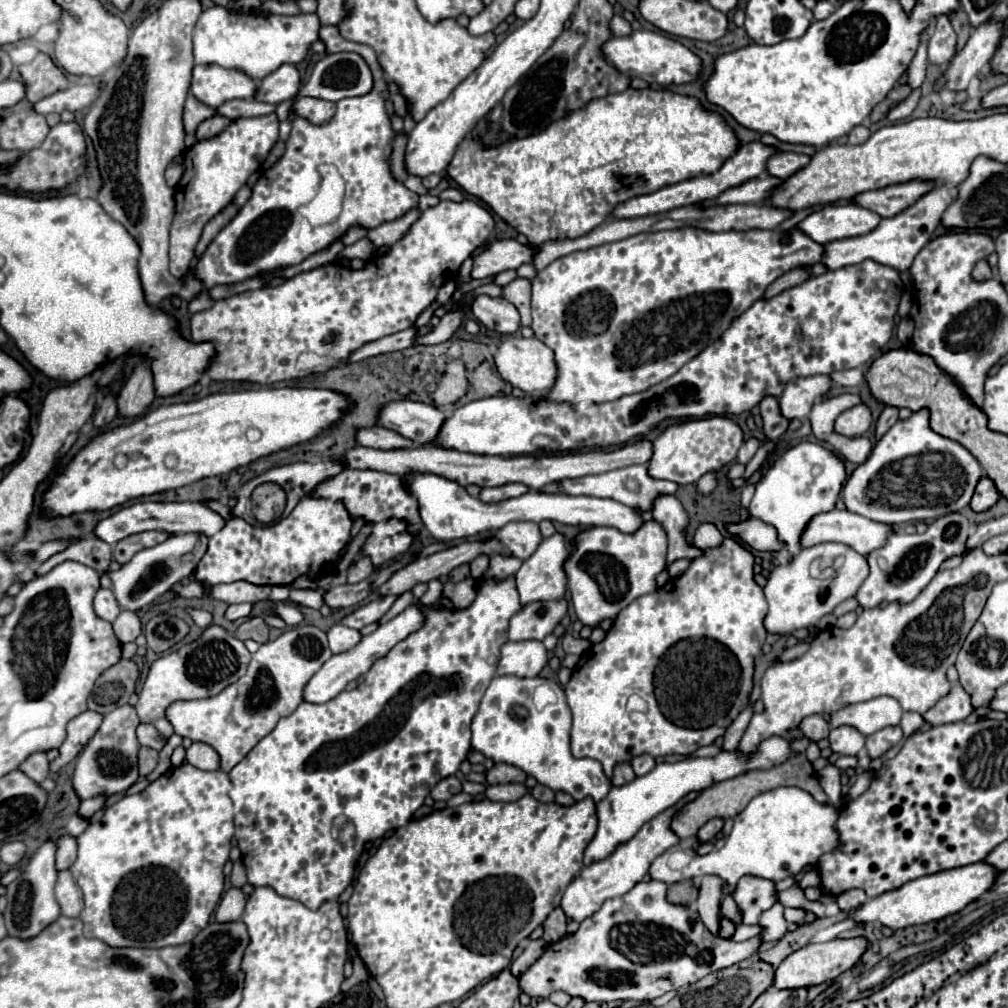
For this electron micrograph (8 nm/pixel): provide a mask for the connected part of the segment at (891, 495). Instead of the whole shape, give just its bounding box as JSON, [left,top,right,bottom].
[842,409,984,523]

